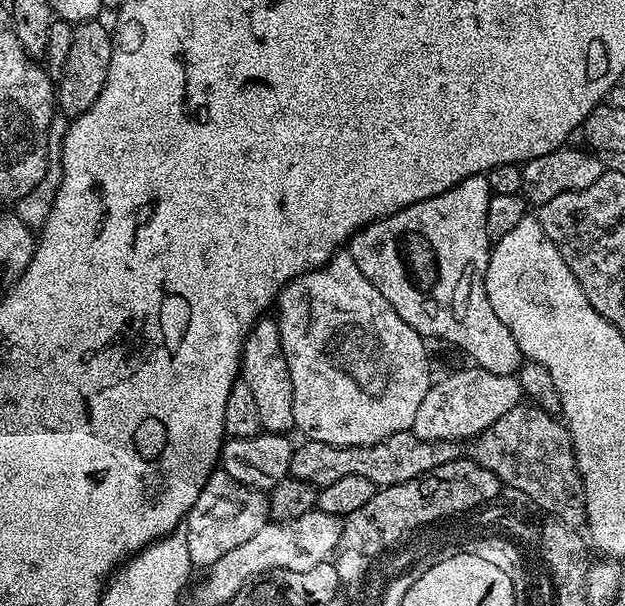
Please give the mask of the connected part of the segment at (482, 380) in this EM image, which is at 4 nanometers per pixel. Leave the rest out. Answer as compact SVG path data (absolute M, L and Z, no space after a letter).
M465 365L462 371L453 371L427 389L427 397L415 412L412 432L423 441L447 441L460 444L461 439L476 440L503 413L519 406L523 399L521 382L516 375L496 375L476 365Z

